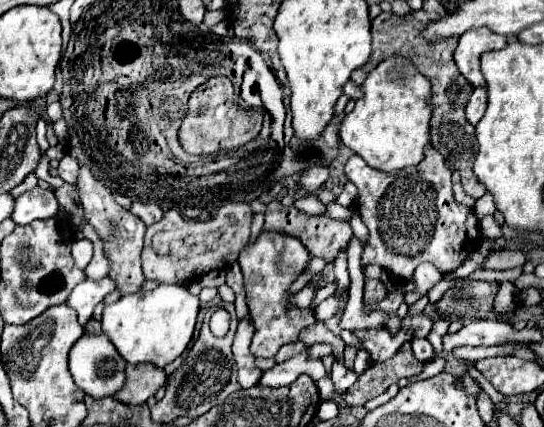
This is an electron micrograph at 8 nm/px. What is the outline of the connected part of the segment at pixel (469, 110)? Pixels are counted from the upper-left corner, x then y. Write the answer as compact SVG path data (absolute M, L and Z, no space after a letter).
M475 88L467 106L465 106L465 114L467 114L467 120L469 124L477 124L481 118L483 118L483 112L485 112L485 106L487 106L487 92L485 88Z

